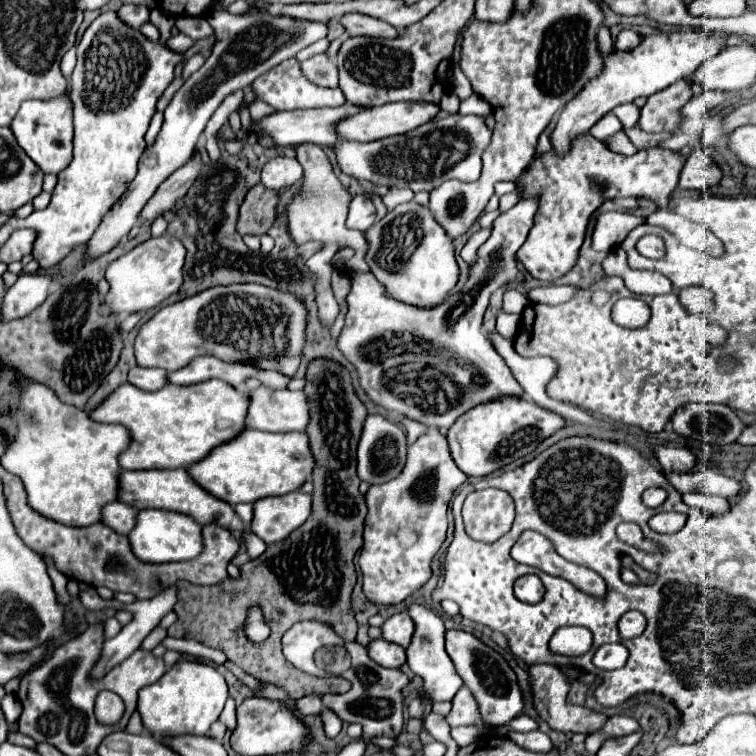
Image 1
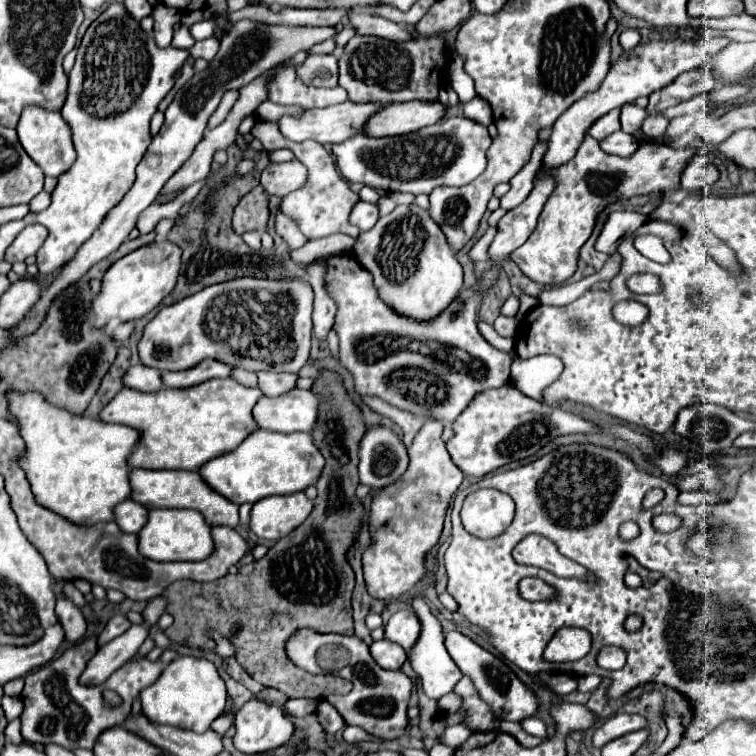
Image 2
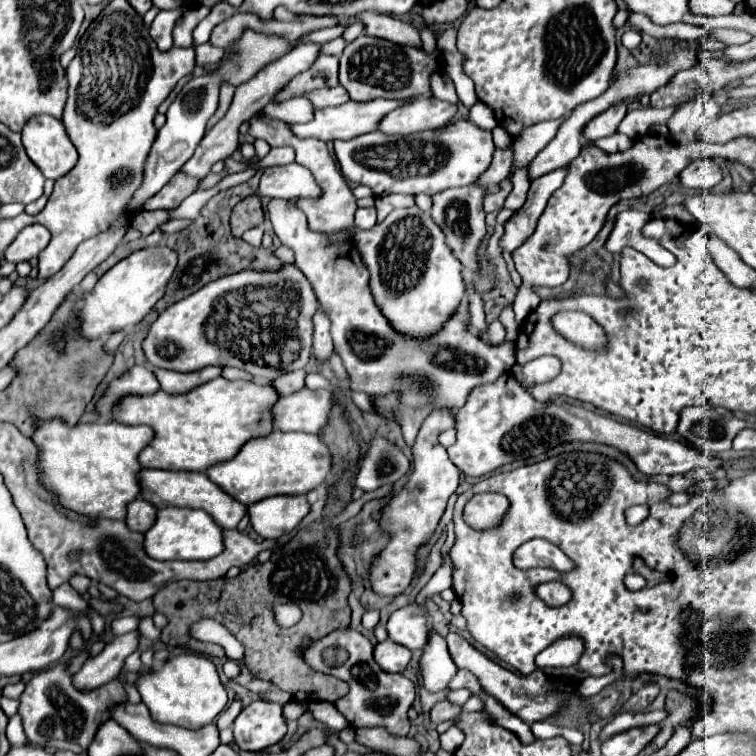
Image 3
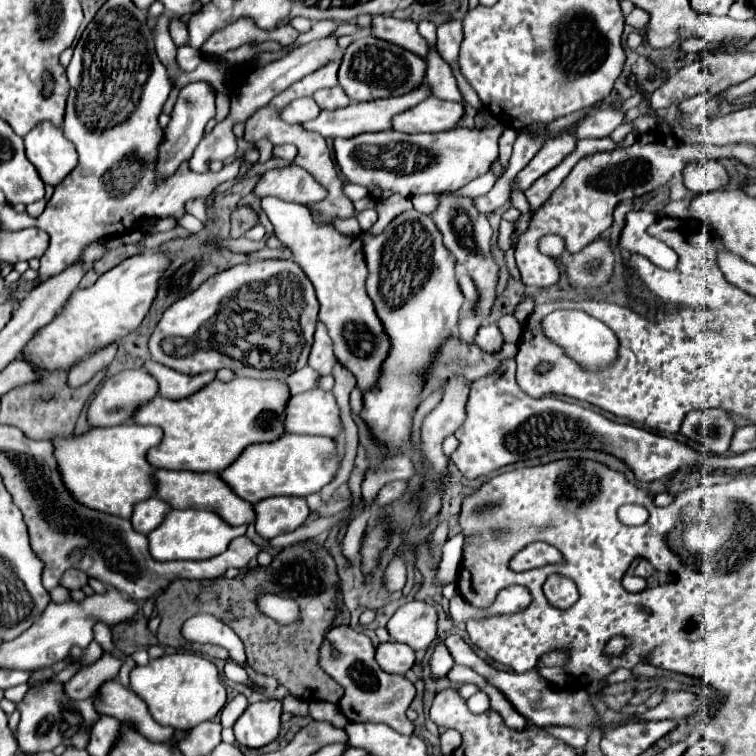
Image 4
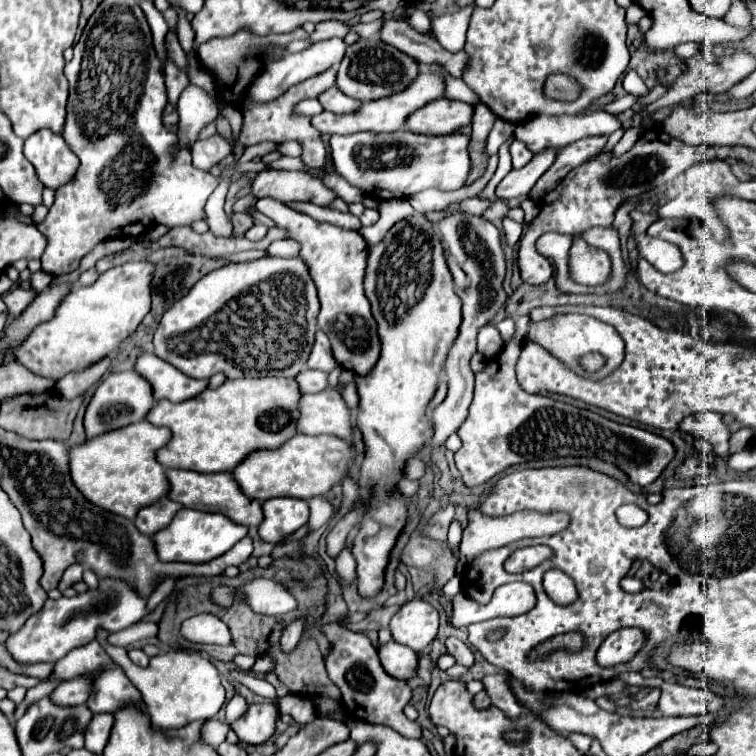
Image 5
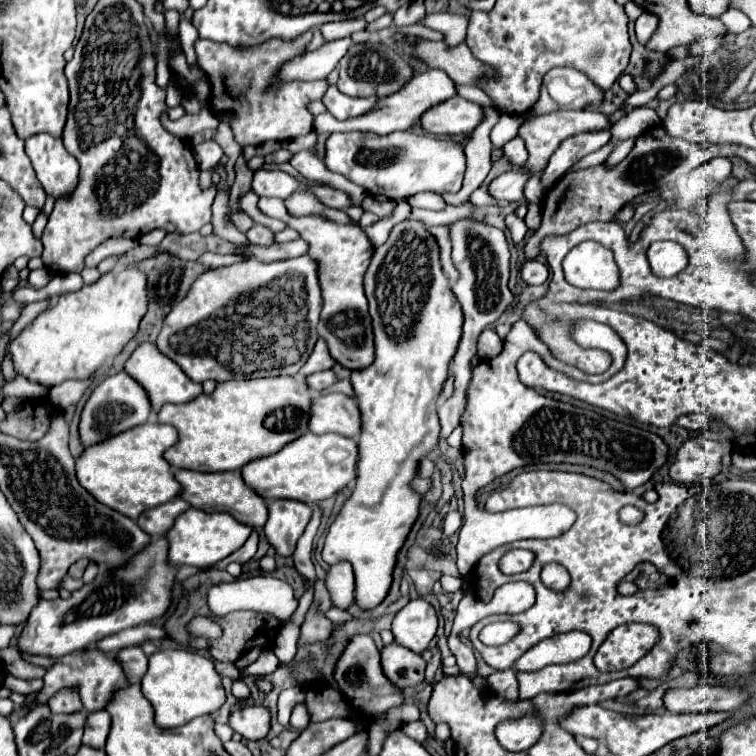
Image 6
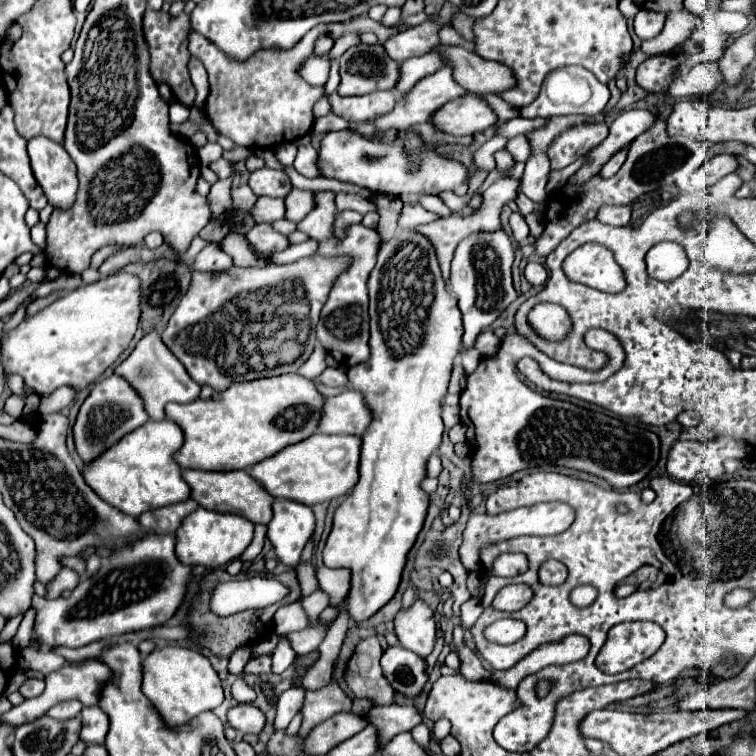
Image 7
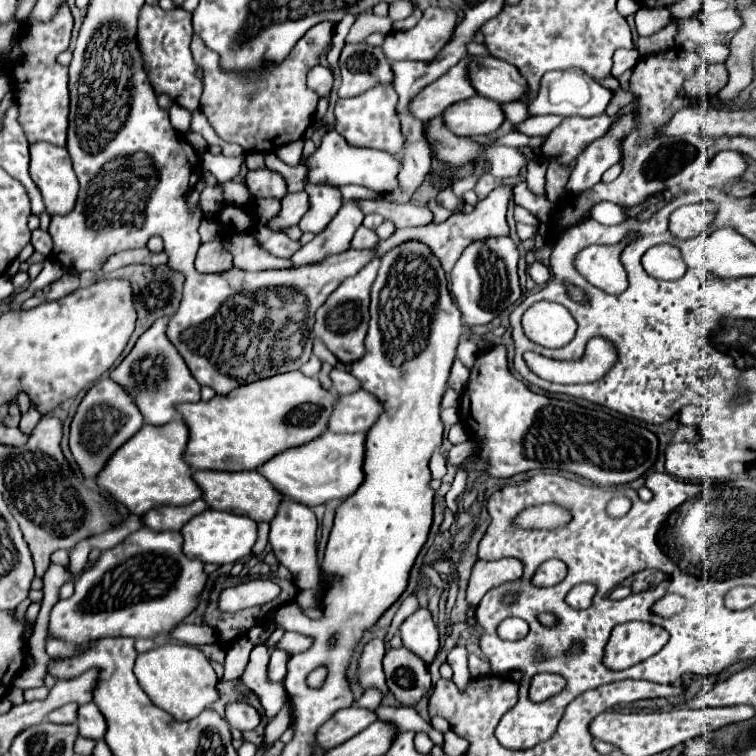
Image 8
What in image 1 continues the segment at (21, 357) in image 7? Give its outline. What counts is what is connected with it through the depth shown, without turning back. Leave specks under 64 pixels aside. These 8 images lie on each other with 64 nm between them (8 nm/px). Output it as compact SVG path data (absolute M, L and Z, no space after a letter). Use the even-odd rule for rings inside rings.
M162 234L160 238L148 238L144 244L138 244L128 254L120 256L106 268L106 280L110 282L110 292L104 298L104 304L112 312L144 312L158 306L170 294L180 290L182 284L182 266L184 266L186 248L174 236Z

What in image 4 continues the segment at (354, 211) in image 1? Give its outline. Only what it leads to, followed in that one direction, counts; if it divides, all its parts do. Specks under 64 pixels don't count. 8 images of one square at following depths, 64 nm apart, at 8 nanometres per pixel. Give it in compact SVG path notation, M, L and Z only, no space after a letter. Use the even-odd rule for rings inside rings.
M362 210L356 214L356 220L362 230L370 230L370 226L376 222L376 210Z

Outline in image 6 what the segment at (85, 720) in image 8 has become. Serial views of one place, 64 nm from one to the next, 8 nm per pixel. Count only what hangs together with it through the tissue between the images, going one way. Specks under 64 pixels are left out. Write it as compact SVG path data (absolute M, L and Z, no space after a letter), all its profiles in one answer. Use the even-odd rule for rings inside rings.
M106 710L92 712L92 714L88 714L88 720L86 720L82 744L102 750L106 744L108 732L110 732L110 714Z

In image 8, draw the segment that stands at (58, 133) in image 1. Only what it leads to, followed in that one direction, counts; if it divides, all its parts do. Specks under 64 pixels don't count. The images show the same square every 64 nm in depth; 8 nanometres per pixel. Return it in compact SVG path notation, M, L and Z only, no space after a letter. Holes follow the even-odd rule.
M30 144L30 176L42 192L46 210L50 214L68 214L74 208L76 194L78 194L78 178L72 168L72 160L66 148L54 144Z

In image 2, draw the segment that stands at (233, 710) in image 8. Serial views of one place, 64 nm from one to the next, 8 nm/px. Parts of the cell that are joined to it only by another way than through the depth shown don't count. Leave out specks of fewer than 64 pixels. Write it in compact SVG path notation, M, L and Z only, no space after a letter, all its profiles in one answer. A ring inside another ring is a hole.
M248 700L234 716L236 734L234 746L244 754L264 754L284 746L294 736L290 716L274 704L264 700Z

